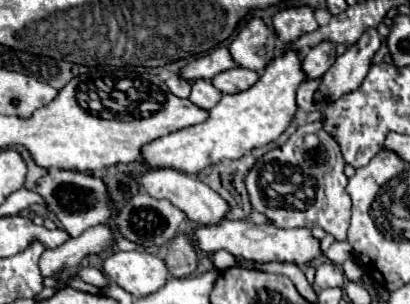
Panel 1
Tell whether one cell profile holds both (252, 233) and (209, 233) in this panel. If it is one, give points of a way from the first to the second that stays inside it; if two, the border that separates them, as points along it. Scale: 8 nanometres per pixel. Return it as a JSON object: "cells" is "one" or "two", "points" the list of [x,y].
{"cells":"one","points":[[251,232]]}

